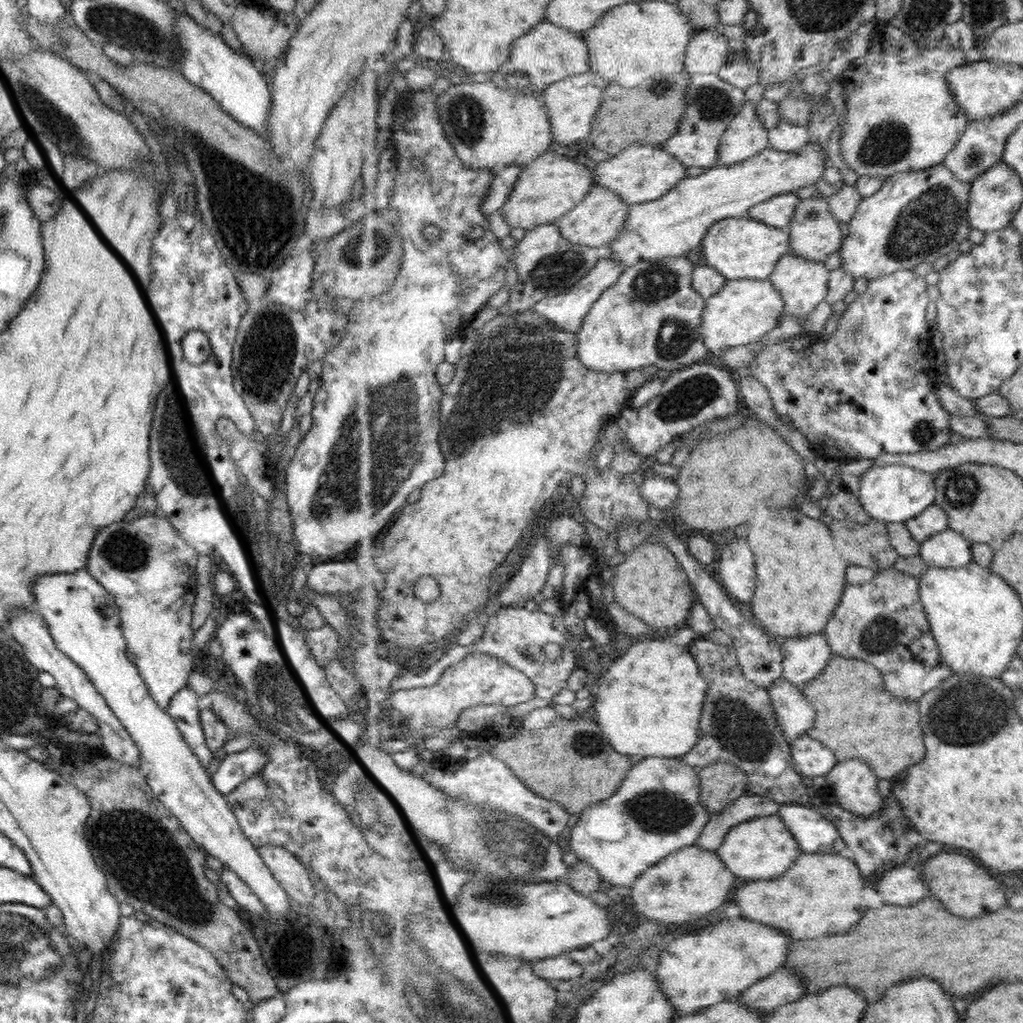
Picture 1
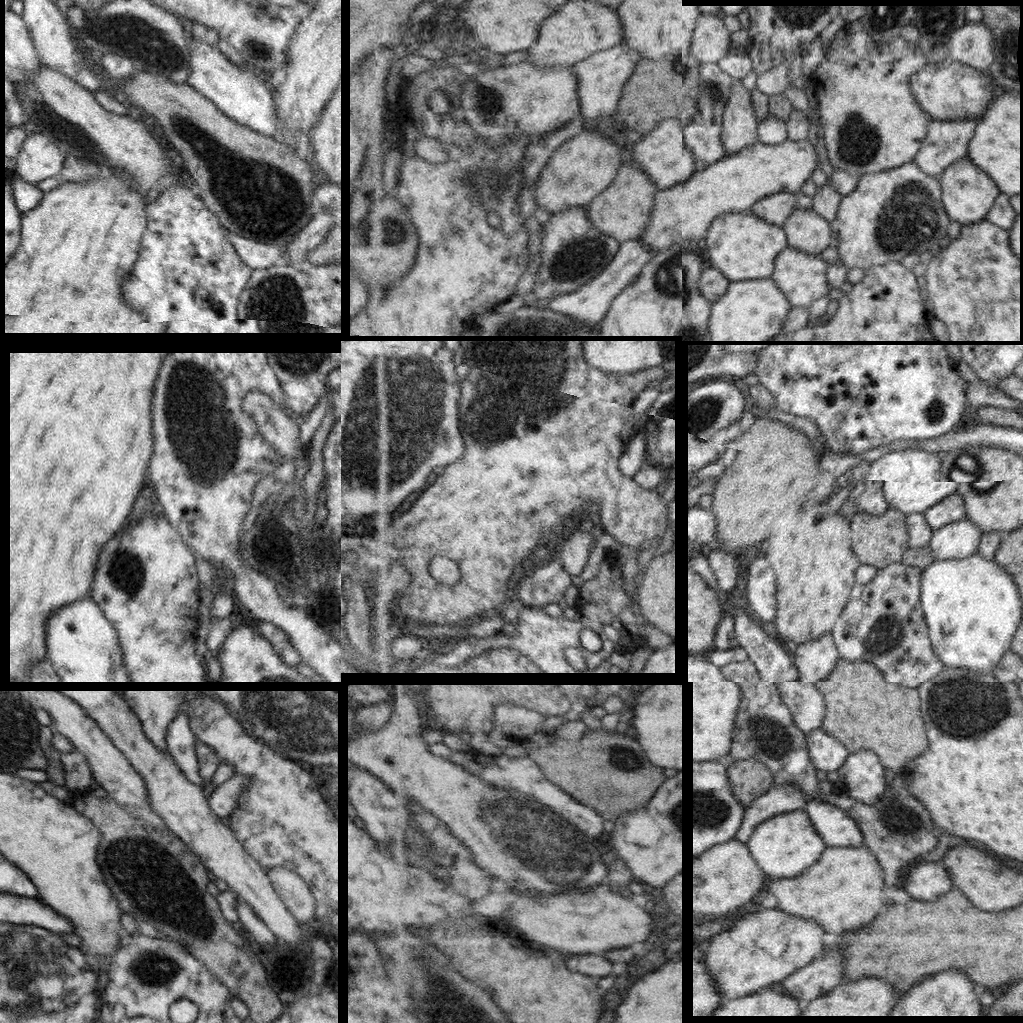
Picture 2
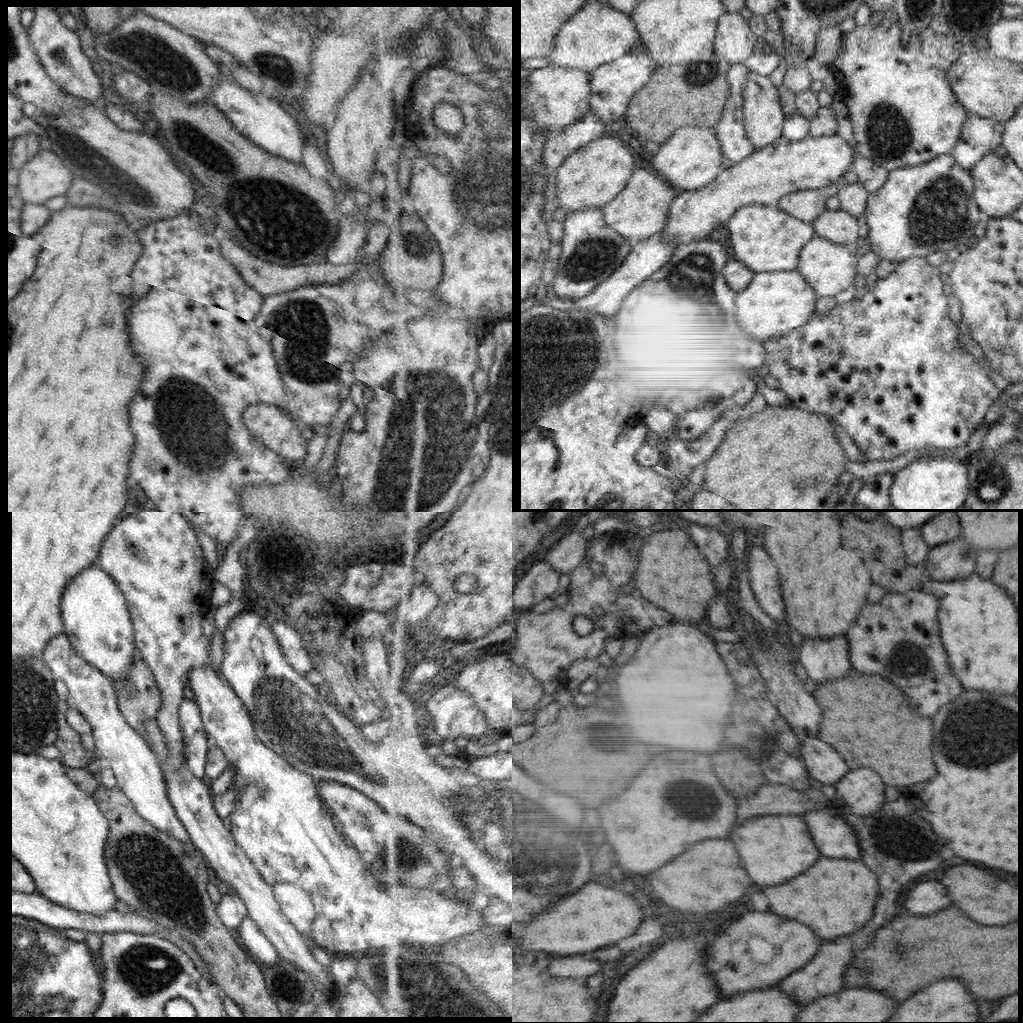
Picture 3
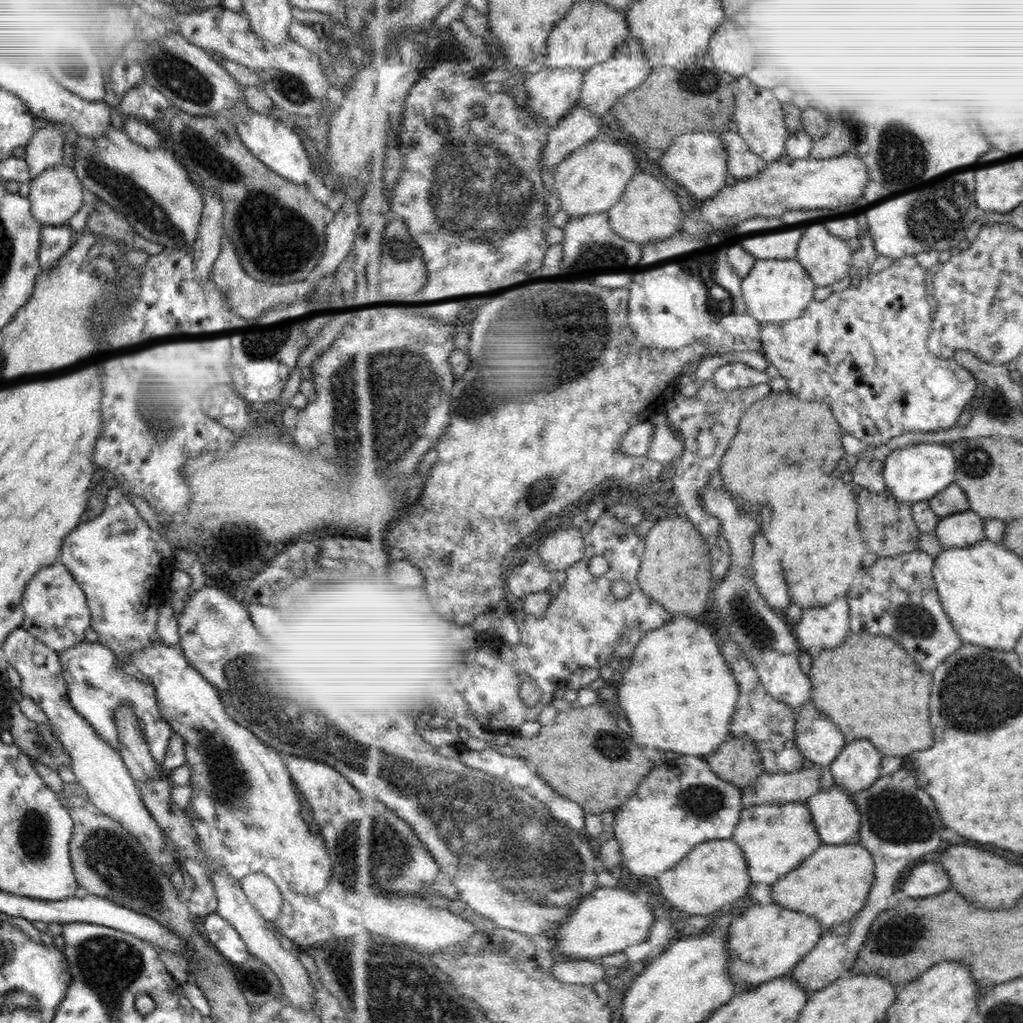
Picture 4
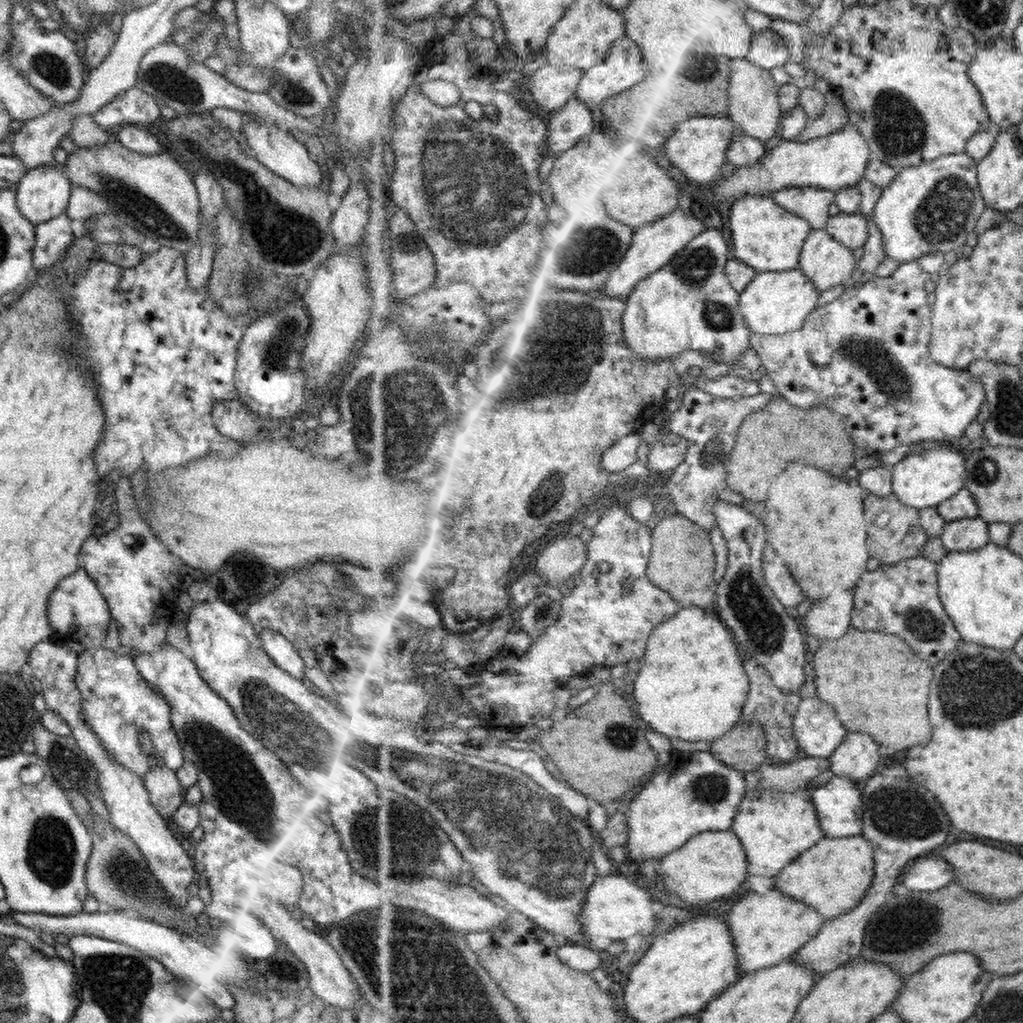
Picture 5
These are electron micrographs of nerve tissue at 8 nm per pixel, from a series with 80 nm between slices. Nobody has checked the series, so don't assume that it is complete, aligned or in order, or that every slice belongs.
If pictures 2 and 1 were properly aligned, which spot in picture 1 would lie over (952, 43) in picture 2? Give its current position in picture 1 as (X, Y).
(1002, 38)

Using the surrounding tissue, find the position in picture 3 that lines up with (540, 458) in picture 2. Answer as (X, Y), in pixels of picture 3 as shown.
(561, 457)

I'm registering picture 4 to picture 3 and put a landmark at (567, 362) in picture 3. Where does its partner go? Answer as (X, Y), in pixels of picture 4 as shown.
(567, 345)

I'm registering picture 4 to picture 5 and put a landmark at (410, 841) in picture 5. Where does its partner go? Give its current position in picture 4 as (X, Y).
(391, 858)

